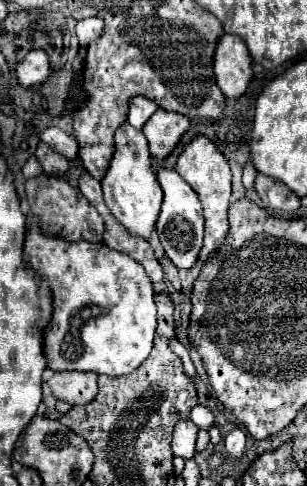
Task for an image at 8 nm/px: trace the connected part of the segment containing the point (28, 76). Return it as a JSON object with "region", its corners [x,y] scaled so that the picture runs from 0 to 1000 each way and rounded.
{"region":[[[104,103],[91,115],[52,132],[52,156],[72,177],[137,173],[163,160],[163,123],[143,103]]]}

